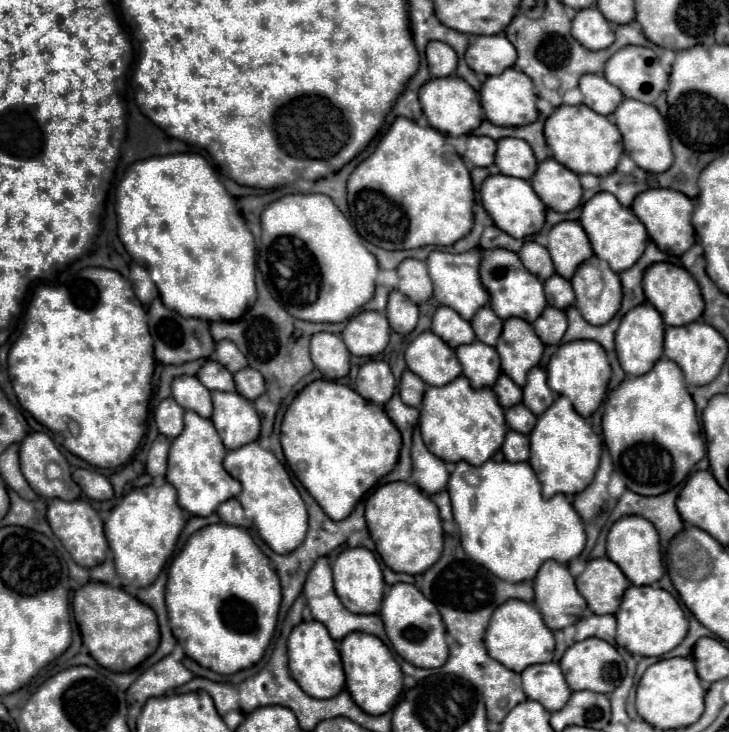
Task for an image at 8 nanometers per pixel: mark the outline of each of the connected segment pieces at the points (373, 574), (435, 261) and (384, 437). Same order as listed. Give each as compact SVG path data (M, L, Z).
M356 546L356 548L346 548L332 564L334 570L334 588L336 594L340 596L342 604L354 612L354 614L376 614L380 610L382 598L384 598L384 578L382 578L382 570L380 564L374 556L374 552L370 552L368 548Z
M432 250L426 264L428 264L428 274L434 284L434 298L452 310L456 310L464 320L472 320L472 316L488 304L488 292L484 292L484 286L480 284L480 250L470 250L470 252L442 252L442 250Z
M332 380L310 382L288 406L280 434L286 462L332 520L344 520L356 502L398 462L402 436L384 408Z

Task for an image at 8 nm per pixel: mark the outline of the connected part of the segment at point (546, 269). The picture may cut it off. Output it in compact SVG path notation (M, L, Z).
M526 240L522 250L520 250L520 260L524 260L524 266L534 274L538 276L540 282L544 282L548 276L554 274L554 264L552 264L552 258L548 254L548 250L534 242L534 240Z

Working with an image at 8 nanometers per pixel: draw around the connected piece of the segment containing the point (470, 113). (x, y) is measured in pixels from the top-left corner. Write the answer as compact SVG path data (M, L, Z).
M460 76L446 78L430 78L420 88L420 104L432 128L446 136L466 136L472 134L482 124L482 106L478 92Z

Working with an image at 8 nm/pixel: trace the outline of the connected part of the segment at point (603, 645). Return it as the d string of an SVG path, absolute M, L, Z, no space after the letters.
M588 638L588 640L572 644L564 652L560 660L560 668L572 690L592 690L592 692L602 692L602 694L612 692L626 674L626 664L622 656L618 654L618 650L600 638Z

